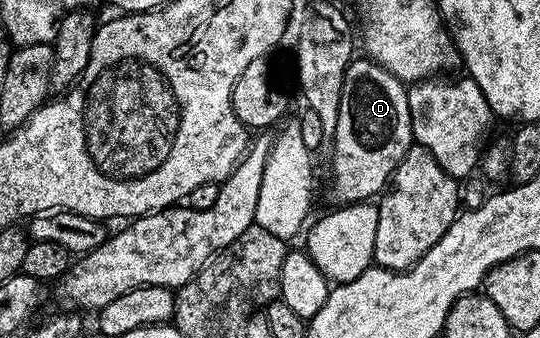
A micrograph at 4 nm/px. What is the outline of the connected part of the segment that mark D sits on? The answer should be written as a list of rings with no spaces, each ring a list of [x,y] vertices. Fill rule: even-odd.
[[[356,57],[348,65],[348,69],[344,72],[344,85],[340,89],[340,113],[336,116],[336,129],[334,130],[334,138],[332,140],[332,146],[334,146],[334,195],[338,198],[337,202],[339,204],[345,205],[370,201],[373,200],[373,195],[375,197],[381,196],[387,190],[390,180],[394,178],[394,171],[400,165],[406,150],[412,145],[408,97],[406,96],[407,90],[407,84],[402,83],[392,73],[388,73],[388,69],[384,69],[379,63],[374,62],[369,57]]]

